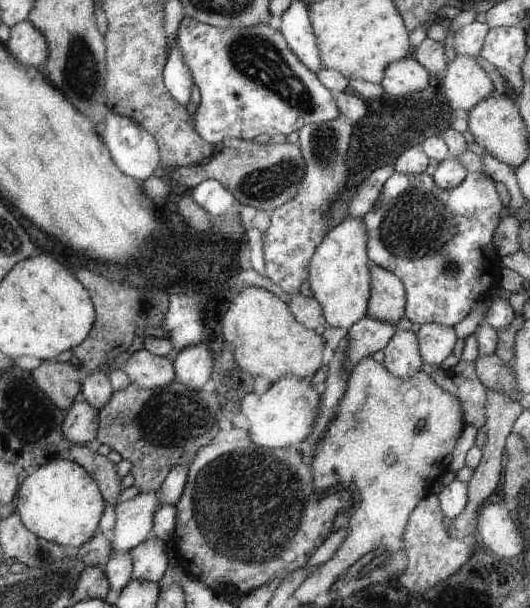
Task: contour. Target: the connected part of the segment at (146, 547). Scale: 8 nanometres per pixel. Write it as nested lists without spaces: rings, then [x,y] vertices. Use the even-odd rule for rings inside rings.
[[[151,538],[137,544],[131,552],[131,580],[155,582],[169,568],[169,554],[161,540]]]

